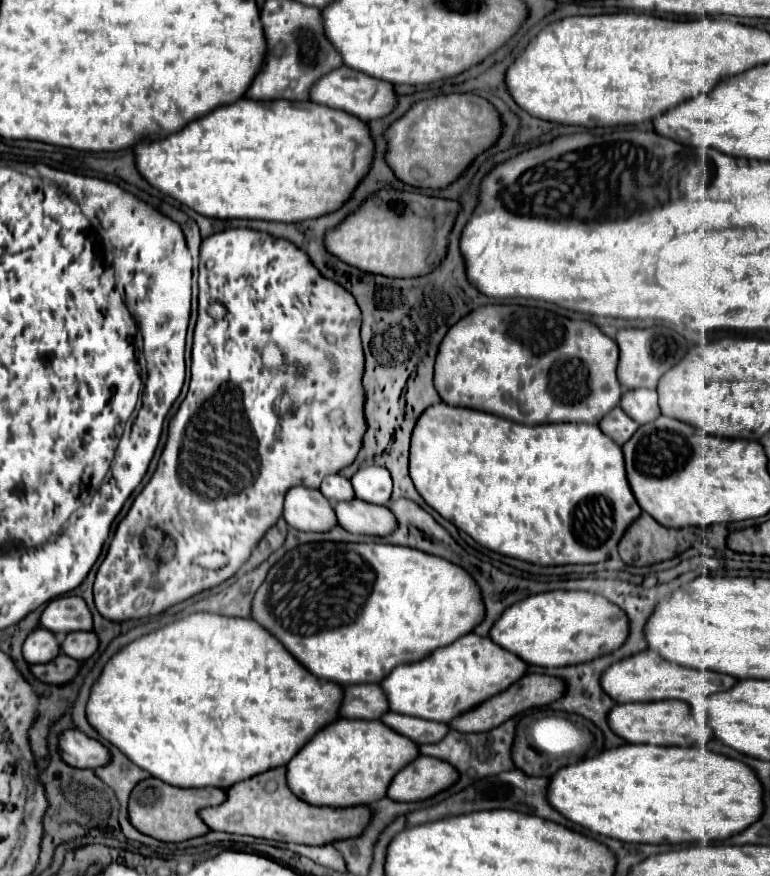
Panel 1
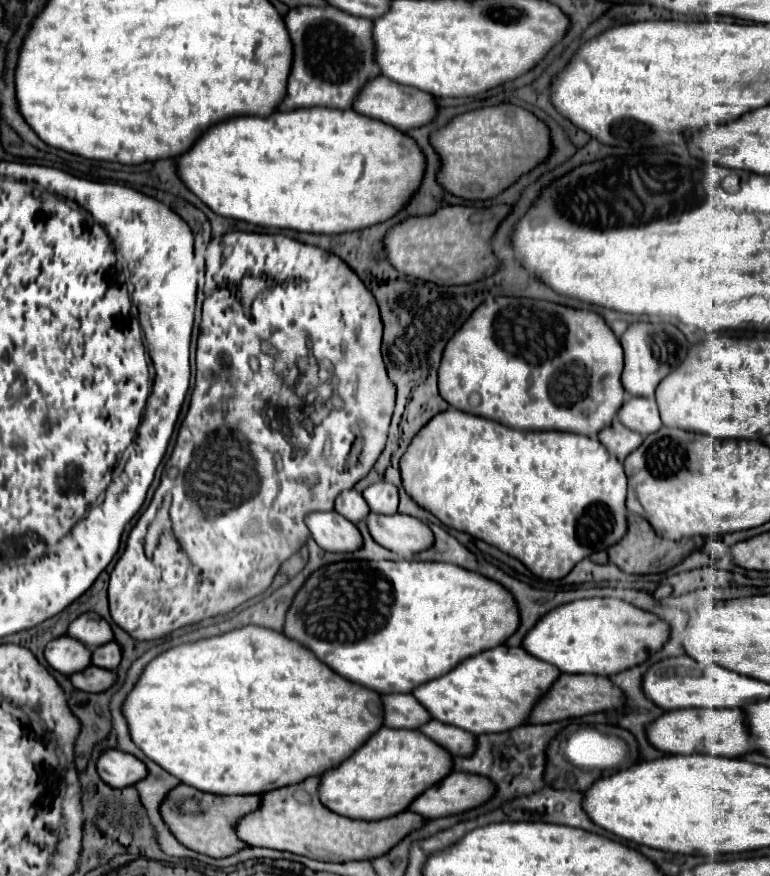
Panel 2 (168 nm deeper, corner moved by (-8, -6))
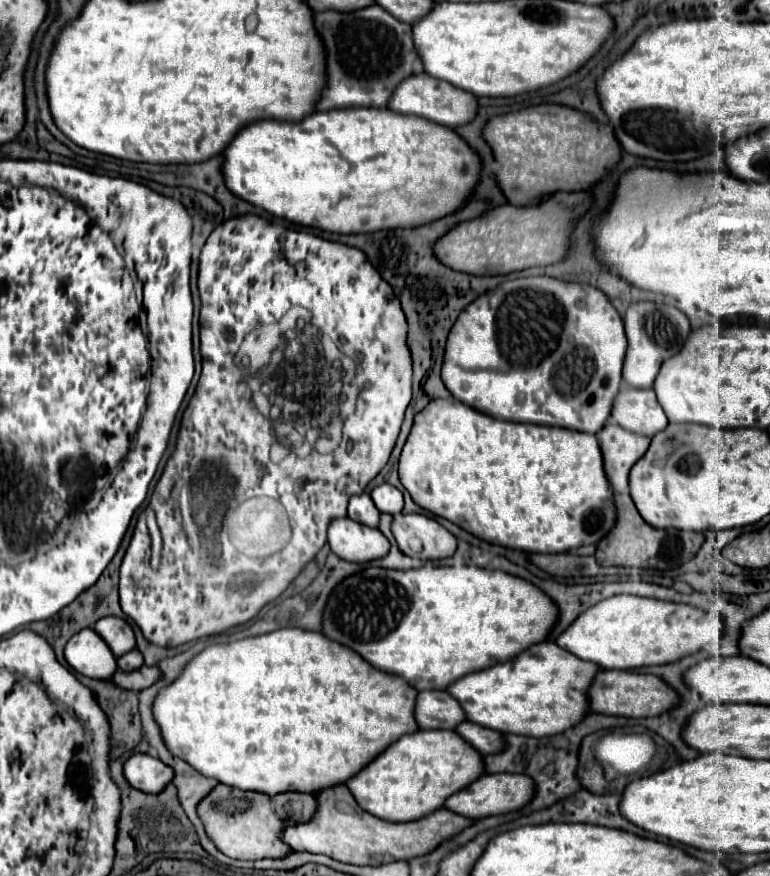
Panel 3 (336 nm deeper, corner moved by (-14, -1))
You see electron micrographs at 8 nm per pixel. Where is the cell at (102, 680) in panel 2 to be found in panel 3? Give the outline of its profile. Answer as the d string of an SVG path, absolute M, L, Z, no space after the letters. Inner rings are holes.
M142 665L138 671L130 671L130 673L124 673L124 671L116 671L110 681L122 689L130 689L130 691L140 691L144 687L150 687L154 681L158 681L160 677L160 671L156 667L146 667Z

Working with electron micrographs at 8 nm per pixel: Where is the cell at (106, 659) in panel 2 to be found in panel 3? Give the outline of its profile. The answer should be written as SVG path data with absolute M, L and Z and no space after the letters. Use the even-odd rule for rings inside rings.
M132 649L132 651L124 653L124 655L120 655L120 657L116 659L116 663L118 663L118 669L122 669L122 671L132 671L132 669L138 669L138 667L142 665L142 655L140 655L138 649Z

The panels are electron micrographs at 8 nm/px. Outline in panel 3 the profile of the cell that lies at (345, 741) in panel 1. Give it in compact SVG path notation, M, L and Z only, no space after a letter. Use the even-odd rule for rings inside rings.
M418 729L402 735L386 751L382 751L360 773L346 781L356 803L370 815L390 821L418 819L434 807L442 807L448 795L466 787L482 775L482 755L474 751L456 731Z

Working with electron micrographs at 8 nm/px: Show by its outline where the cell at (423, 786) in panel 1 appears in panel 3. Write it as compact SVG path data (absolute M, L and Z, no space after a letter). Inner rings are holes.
M498 773L498 775L482 775L480 779L472 781L468 787L450 795L444 801L444 807L458 813L458 815L468 817L468 819L480 819L480 817L488 817L488 815L516 811L522 805L526 805L528 801L530 801L530 779L526 779L526 775Z

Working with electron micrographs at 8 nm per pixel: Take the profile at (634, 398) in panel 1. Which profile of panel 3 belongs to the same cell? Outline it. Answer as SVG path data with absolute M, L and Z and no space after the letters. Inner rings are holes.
M622 389L612 407L612 421L648 437L654 437L668 425L654 389Z

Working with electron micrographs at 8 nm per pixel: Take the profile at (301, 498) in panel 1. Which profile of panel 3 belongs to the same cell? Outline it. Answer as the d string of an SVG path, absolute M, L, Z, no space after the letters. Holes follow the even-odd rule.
M350 517L330 521L328 545L338 557L356 563L378 559L390 549L388 539L378 529L366 527Z

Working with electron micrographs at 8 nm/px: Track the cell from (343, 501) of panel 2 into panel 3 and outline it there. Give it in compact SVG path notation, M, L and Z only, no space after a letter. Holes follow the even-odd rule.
M360 493L360 495L352 495L350 497L348 517L354 517L362 525L376 527L378 519L380 519L380 511L376 509L376 505L372 503L372 499L370 499L368 493Z

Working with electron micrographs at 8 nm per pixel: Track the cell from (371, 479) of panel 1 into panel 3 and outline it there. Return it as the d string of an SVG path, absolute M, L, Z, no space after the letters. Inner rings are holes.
M382 483L382 485L374 487L374 491L372 491L370 495L372 495L372 501L376 503L378 511L382 511L382 513L396 515L396 513L400 513L402 507L404 507L402 493L400 493L396 487L388 485L388 483Z

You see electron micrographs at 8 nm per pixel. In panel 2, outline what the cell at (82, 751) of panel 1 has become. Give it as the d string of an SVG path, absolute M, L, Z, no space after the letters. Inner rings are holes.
M108 750L98 760L98 774L112 788L134 786L138 780L144 780L148 768L132 754L124 754L120 750Z

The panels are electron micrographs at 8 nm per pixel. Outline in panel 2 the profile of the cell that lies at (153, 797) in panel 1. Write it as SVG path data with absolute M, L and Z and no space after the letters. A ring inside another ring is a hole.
M180 784L176 786L160 806L162 818L174 832L174 836L190 850L198 854L206 854L212 858L228 858L244 848L242 840L236 836L236 824L248 812L260 808L262 796L218 796L210 792L200 792L192 786Z

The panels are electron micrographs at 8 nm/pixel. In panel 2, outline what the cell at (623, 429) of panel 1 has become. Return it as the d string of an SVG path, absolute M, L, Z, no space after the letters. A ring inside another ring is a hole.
M614 420L610 426L606 426L606 428L598 434L598 440L610 450L612 456L616 456L616 460L624 462L626 456L628 456L630 452L634 452L634 450L642 444L644 436L640 436L638 432L628 430L628 428L622 426L618 420Z

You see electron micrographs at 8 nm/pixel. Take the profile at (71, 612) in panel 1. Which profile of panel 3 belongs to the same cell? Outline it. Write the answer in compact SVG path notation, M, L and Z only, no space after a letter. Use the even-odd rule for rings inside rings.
M102 617L96 621L94 631L108 643L114 655L122 655L122 651L130 651L136 647L136 639L132 627L120 617Z

